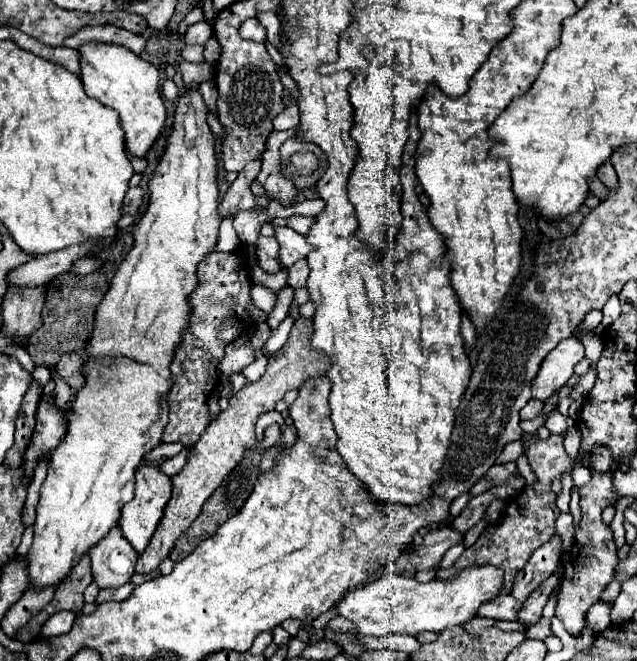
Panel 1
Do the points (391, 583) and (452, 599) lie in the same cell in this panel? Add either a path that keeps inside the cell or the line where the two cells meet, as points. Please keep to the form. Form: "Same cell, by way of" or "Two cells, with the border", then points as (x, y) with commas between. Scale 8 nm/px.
Same cell, by way of (417, 598)

